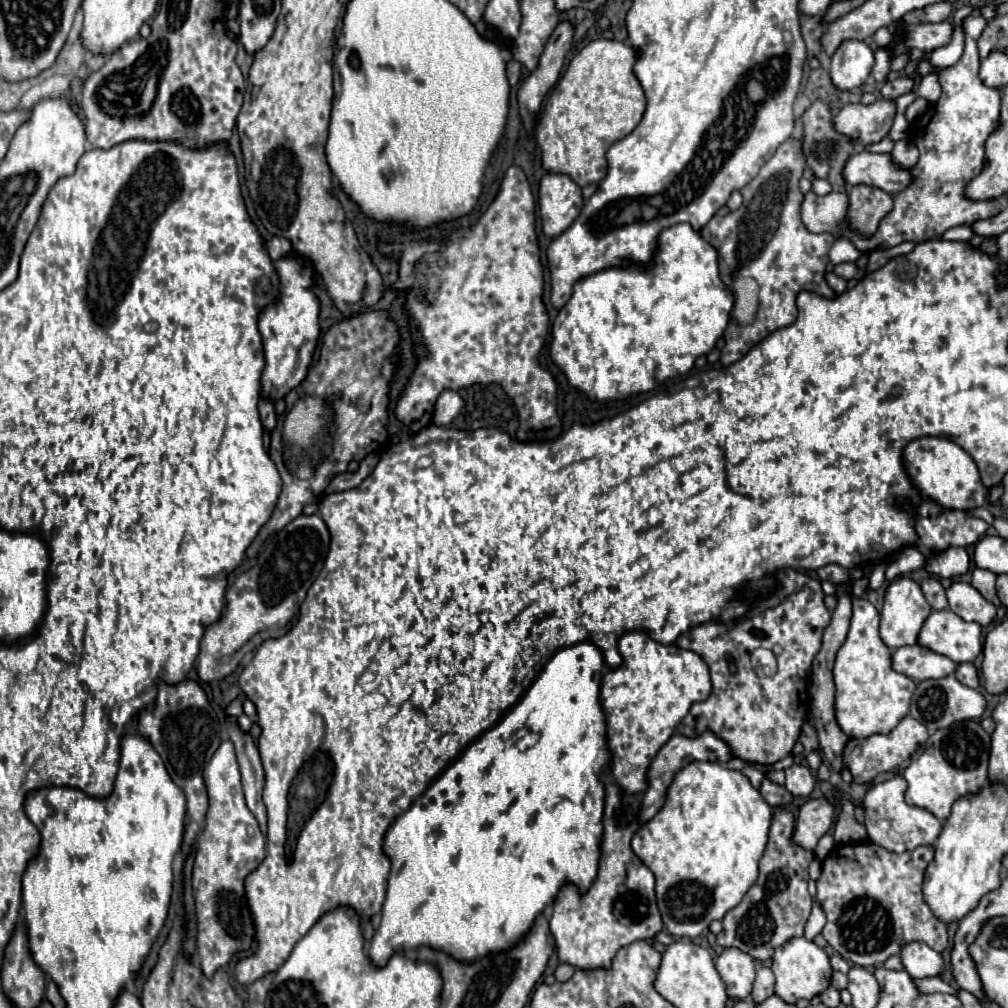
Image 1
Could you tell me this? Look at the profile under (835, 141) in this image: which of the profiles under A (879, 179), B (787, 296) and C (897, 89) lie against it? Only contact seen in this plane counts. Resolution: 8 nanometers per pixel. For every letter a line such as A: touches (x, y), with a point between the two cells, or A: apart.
A: touches (844, 167)
B: touches (802, 150)
C: apart

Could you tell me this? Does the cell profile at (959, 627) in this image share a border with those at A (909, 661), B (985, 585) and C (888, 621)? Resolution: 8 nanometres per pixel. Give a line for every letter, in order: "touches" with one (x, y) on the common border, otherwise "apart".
A: touches (937, 652)
B: apart
C: touches (922, 625)

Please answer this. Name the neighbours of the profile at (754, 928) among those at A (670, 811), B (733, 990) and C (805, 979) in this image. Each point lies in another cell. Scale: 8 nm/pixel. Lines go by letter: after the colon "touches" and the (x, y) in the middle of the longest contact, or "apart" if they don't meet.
A: touches (757, 867)
B: touches (742, 951)
C: touches (781, 945)

